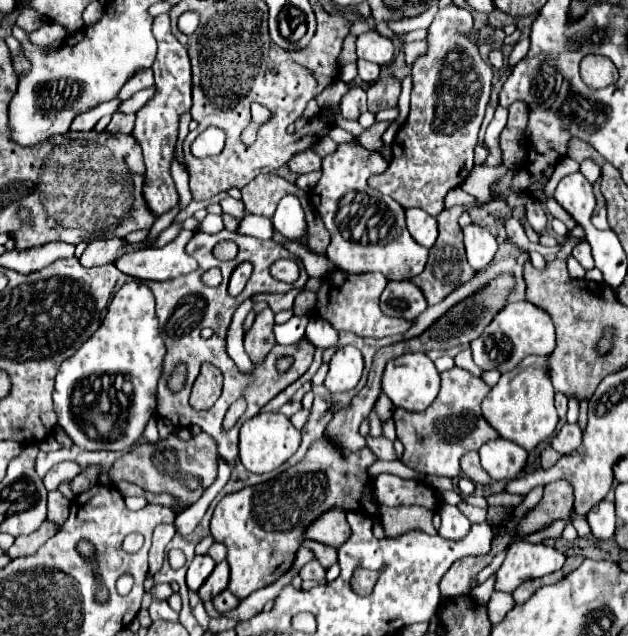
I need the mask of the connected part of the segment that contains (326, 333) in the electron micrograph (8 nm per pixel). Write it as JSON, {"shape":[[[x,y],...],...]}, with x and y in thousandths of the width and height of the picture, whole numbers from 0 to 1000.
{"shape":[[[505,494],[492,497],[492,509],[489,509],[489,525],[486,528],[489,528],[492,538],[498,538],[502,544],[511,544],[511,547],[537,544],[537,519]]]}

